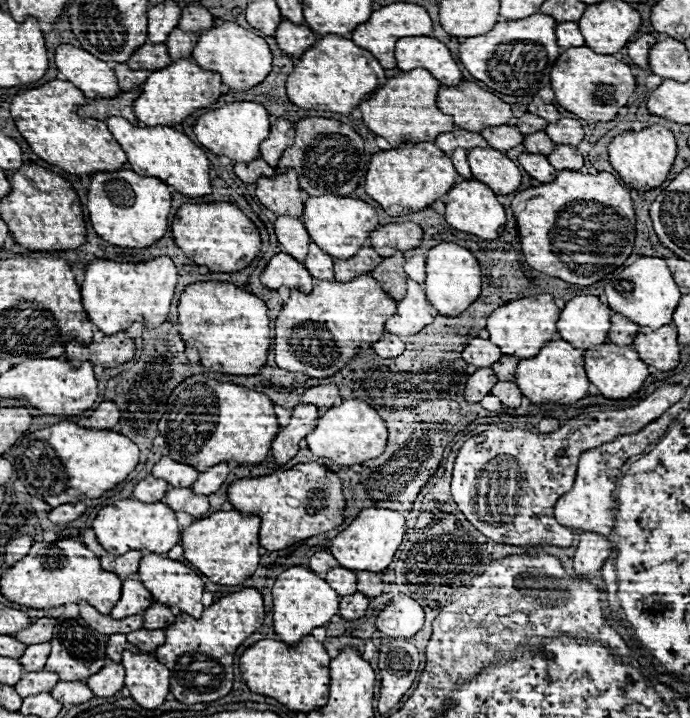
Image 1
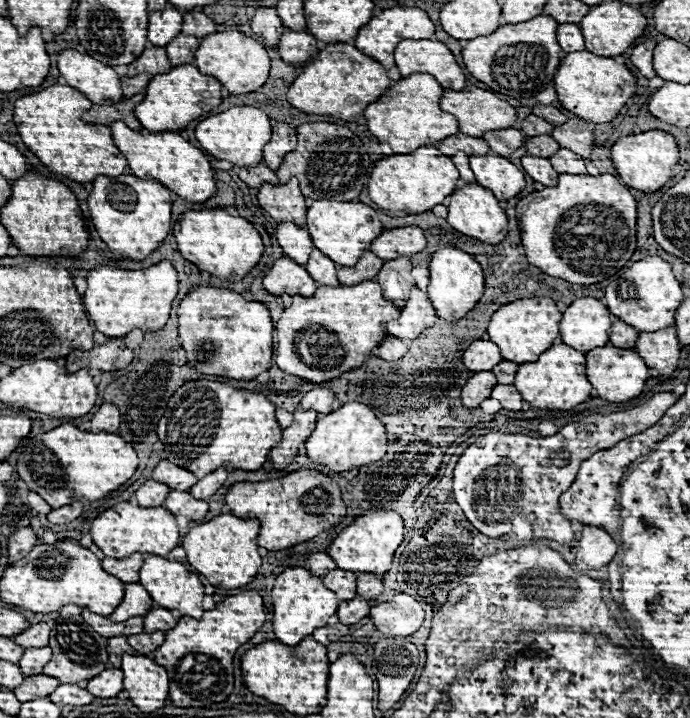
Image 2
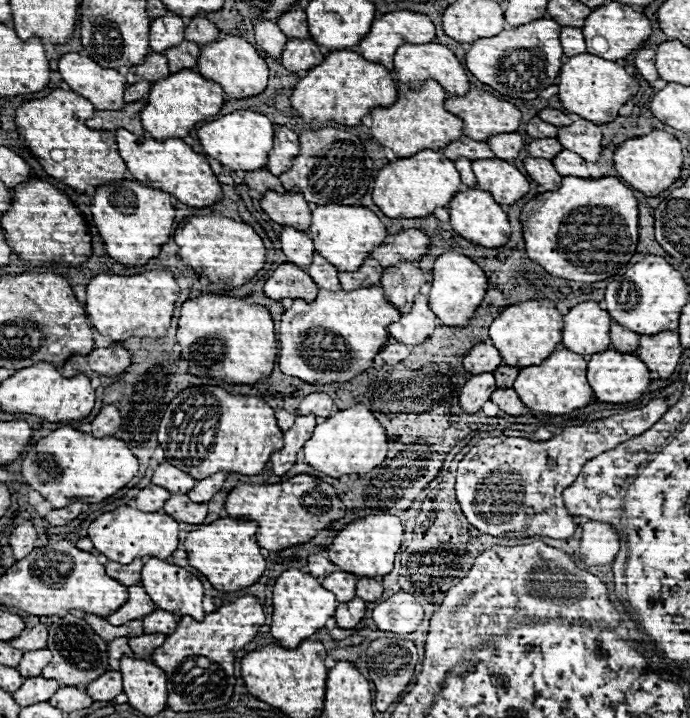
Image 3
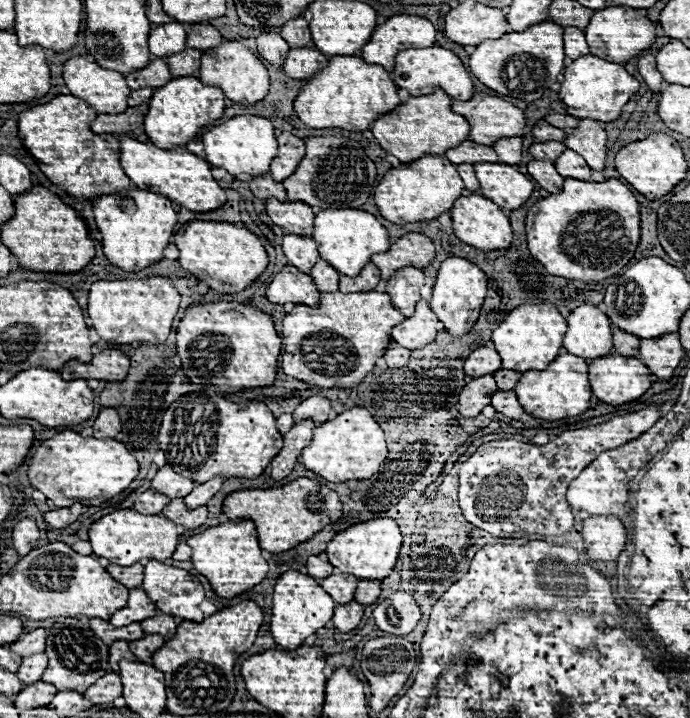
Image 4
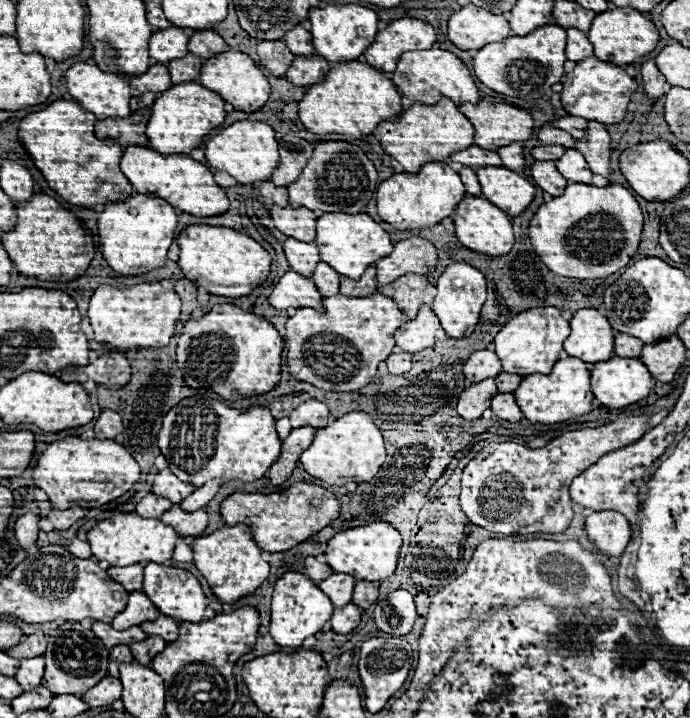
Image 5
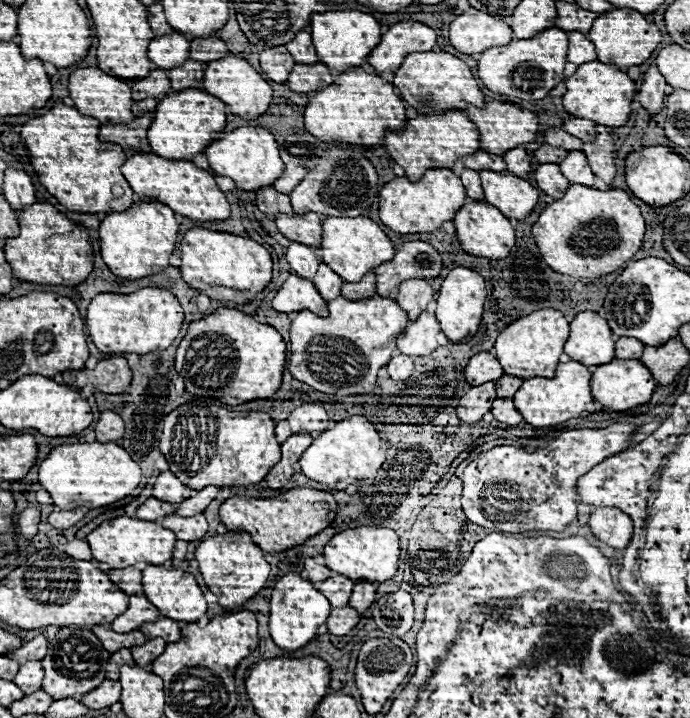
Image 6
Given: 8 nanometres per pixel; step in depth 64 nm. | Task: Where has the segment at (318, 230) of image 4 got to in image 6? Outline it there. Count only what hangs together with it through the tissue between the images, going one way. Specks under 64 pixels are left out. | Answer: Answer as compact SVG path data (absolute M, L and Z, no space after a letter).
M328 216L322 220L320 256L326 264L330 264L334 272L338 272L344 278L344 282L358 282L366 272L374 270L378 264L392 260L394 246L390 238L382 232L382 228L368 216Z

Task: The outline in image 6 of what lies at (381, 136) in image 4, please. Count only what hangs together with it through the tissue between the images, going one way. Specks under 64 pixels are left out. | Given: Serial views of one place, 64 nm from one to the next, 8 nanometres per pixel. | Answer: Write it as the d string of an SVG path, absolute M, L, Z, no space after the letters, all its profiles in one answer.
M446 110L444 114L416 114L416 118L408 118L404 130L386 132L384 146L388 154L404 168L406 176L416 182L428 168L452 168L452 164L466 154L474 154L478 146L480 134L474 122L466 118L464 112Z

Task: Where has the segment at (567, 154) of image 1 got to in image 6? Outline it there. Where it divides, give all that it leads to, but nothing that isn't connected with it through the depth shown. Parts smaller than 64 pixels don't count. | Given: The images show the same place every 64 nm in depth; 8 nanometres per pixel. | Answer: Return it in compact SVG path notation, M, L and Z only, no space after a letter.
M580 150L568 152L568 156L558 166L560 166L560 172L570 180L570 184L594 186L594 174L588 166L586 156Z

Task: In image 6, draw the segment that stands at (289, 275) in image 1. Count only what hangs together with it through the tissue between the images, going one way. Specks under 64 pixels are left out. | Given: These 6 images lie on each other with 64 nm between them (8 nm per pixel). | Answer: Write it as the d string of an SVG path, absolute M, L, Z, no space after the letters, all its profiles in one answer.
M290 274L272 300L272 308L278 312L312 310L318 316L326 316L326 300L318 294L314 284L306 278Z

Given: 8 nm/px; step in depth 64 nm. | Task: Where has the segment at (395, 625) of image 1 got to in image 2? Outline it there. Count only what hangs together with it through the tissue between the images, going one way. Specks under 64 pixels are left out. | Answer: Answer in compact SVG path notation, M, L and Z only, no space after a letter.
M396 594L390 602L374 606L370 610L370 618L386 636L410 636L424 622L422 606L408 594Z

